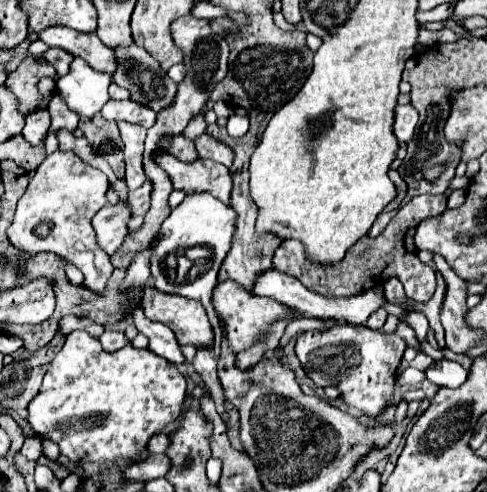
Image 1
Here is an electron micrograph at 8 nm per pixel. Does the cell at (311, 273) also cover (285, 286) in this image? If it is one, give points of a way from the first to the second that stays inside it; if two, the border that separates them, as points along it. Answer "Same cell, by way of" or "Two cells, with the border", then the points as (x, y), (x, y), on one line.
Two cells, with the border (273, 268), (279, 272), (286, 273), (287, 276), (295, 277), (310, 291), (315, 291), (329, 298), (349, 297), (351, 294), (363, 293), (374, 288)

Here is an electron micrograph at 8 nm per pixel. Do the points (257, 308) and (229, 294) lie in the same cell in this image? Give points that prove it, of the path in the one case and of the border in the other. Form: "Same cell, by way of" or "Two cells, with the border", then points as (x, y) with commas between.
Same cell, by way of (239, 309)

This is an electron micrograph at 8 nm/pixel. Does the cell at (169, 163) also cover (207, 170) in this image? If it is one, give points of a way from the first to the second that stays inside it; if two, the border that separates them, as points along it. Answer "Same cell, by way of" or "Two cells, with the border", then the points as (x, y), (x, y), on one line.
Same cell, by way of (188, 169)

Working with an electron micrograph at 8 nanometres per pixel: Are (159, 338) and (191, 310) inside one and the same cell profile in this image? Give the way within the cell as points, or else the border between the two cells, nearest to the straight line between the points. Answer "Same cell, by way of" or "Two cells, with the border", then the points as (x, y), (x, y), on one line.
Two cells, with the border (141, 308), (143, 308), (144, 315), (150, 321), (163, 323), (166, 327), (169, 327), (174, 332), (181, 346)

